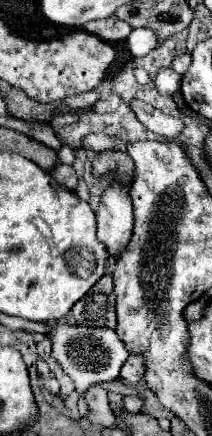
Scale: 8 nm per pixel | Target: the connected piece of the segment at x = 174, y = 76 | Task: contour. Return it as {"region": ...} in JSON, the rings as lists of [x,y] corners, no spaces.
{"region":[[[162,69],[156,75],[156,89],[164,95],[174,95],[180,89],[180,75],[174,69]]]}

